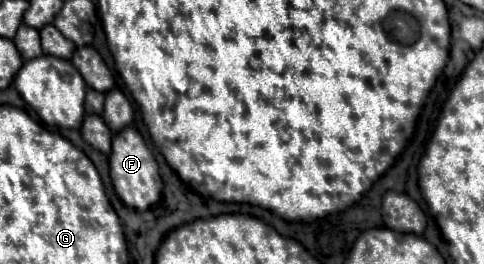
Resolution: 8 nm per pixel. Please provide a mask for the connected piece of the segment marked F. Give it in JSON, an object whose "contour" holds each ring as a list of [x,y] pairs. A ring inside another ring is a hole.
{"contour":[[[124,128],[124,132],[118,132],[112,140],[112,152],[110,152],[110,176],[116,194],[122,198],[122,202],[128,208],[144,212],[151,208],[161,199],[164,182],[158,174],[158,164],[144,144],[142,136],[134,128]],[[152,162],[154,162],[154,172],[152,172]]]}

